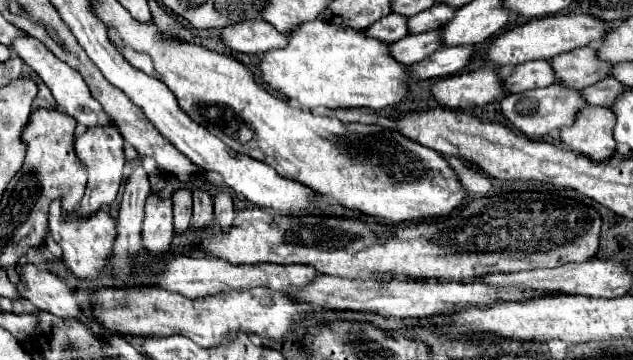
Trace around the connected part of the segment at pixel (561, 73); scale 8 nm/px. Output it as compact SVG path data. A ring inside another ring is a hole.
M583 46L565 54L559 54L551 60L555 76L571 88L587 88L599 80L609 78L613 64L599 60L599 54L591 46Z

